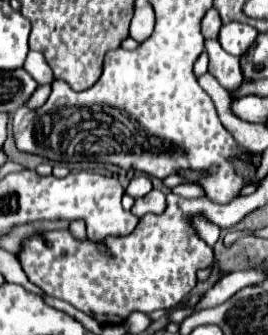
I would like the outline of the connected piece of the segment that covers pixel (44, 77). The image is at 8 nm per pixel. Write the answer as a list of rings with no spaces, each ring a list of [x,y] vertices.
[[[29,52],[27,54],[27,60],[25,60],[25,66],[23,66],[29,74],[33,74],[33,78],[39,82],[39,84],[51,84],[53,82],[53,74],[43,58],[41,52]]]

